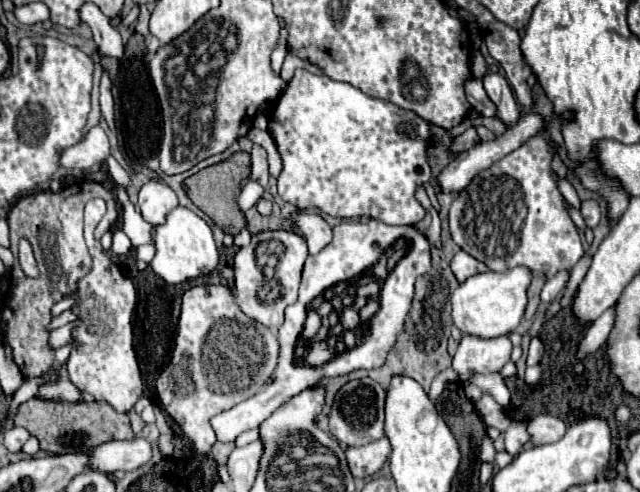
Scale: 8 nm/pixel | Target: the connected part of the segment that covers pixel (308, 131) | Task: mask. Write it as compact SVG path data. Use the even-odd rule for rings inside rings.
M295 70L287 88L279 96L269 118L269 134L277 144L283 168L279 174L279 196L297 208L317 208L339 218L377 218L385 224L417 224L425 210L413 192L431 180L427 160L427 140L431 136L429 122L415 112L403 110L391 102L365 96L359 88L345 82L329 80L307 70Z

